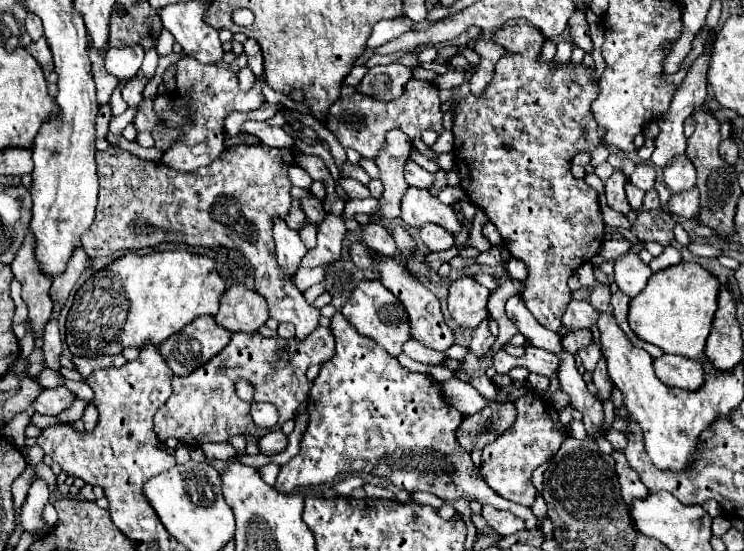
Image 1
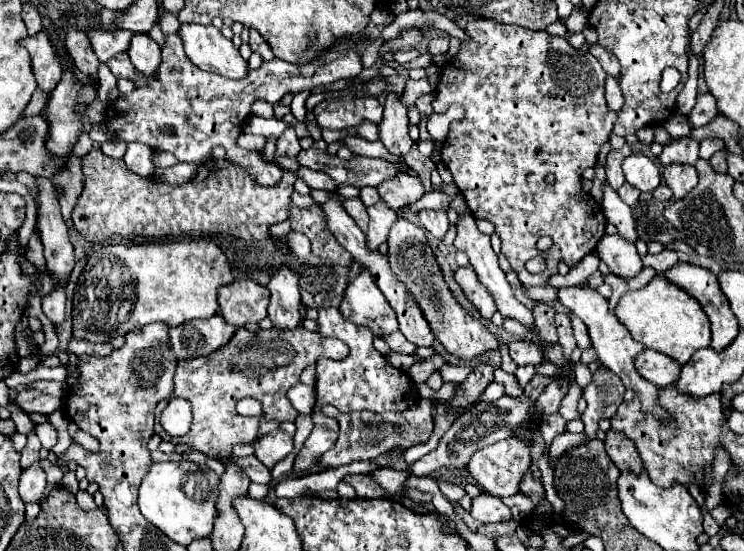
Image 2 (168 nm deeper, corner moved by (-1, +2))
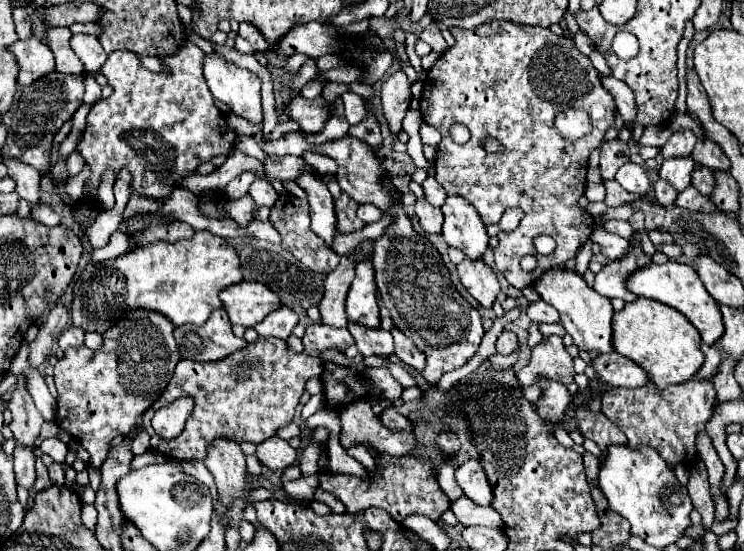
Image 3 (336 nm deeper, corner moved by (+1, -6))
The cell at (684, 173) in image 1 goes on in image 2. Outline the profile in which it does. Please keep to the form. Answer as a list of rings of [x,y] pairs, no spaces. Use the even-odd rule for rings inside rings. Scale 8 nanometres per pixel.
[[[681,137],[681,139],[665,145],[657,159],[659,159],[661,165],[669,165],[669,163],[695,165],[697,153],[699,153],[699,141],[695,141],[693,137]]]

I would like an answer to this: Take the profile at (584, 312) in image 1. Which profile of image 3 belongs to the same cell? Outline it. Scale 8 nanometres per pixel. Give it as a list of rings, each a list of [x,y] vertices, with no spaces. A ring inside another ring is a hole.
[[[545,337],[531,353],[529,367],[515,373],[517,383],[523,386],[530,386],[535,383],[537,375],[547,375],[555,381],[561,381],[569,385],[573,381],[573,359],[567,353],[567,347],[563,345],[561,337]]]

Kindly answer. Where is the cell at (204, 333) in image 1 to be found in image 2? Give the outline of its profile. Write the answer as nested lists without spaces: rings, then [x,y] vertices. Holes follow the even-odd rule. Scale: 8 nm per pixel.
[[[221,315],[209,319],[193,319],[171,329],[171,345],[179,359],[201,357],[217,351],[233,337],[235,327]]]

